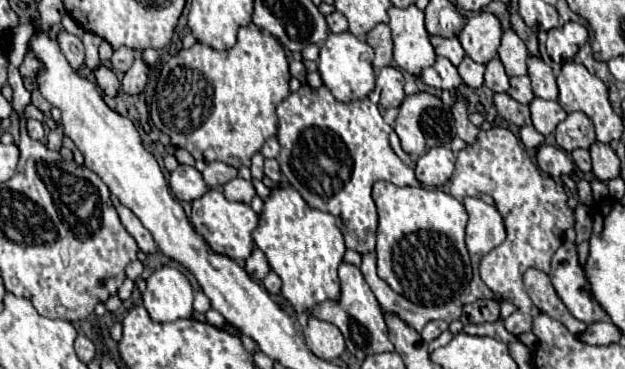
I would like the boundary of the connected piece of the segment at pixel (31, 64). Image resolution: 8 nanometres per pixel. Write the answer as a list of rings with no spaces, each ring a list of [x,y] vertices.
[[[27,51],[27,55],[25,55],[25,61],[23,61],[23,65],[21,65],[21,75],[23,77],[35,77],[37,73],[39,73],[39,69],[41,69],[41,63],[35,59],[35,55],[31,53],[31,51]]]

